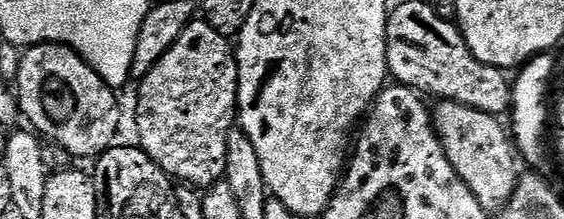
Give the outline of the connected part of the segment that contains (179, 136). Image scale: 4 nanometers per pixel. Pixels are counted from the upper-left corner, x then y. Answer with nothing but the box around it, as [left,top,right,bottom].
[137,19,239,191]

